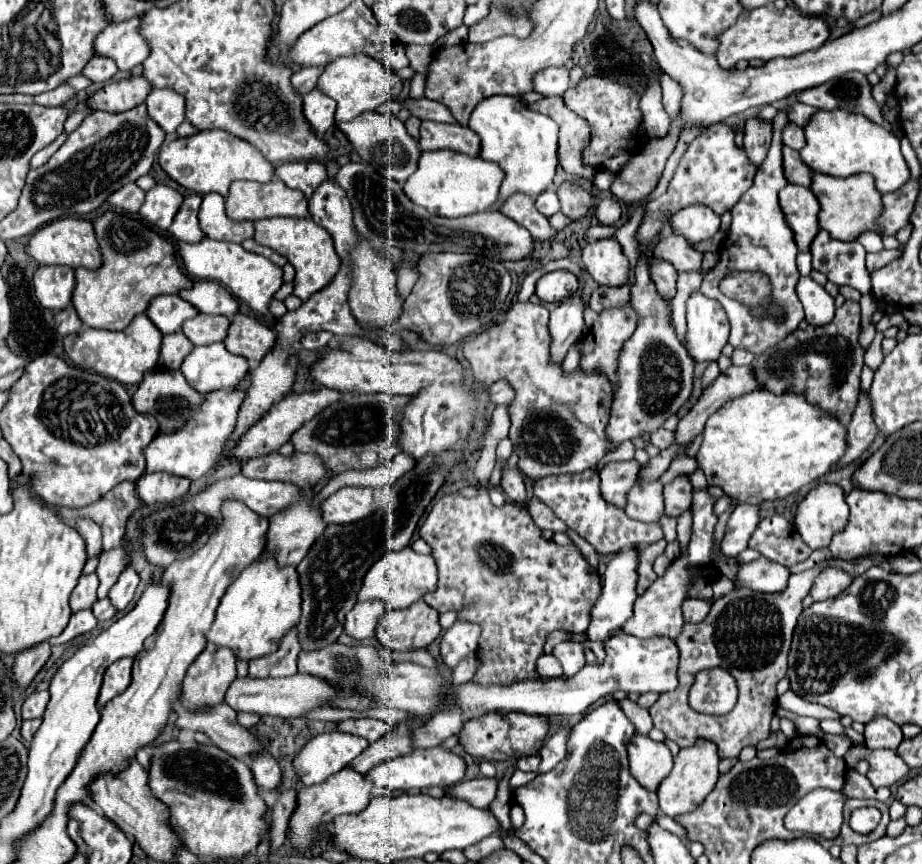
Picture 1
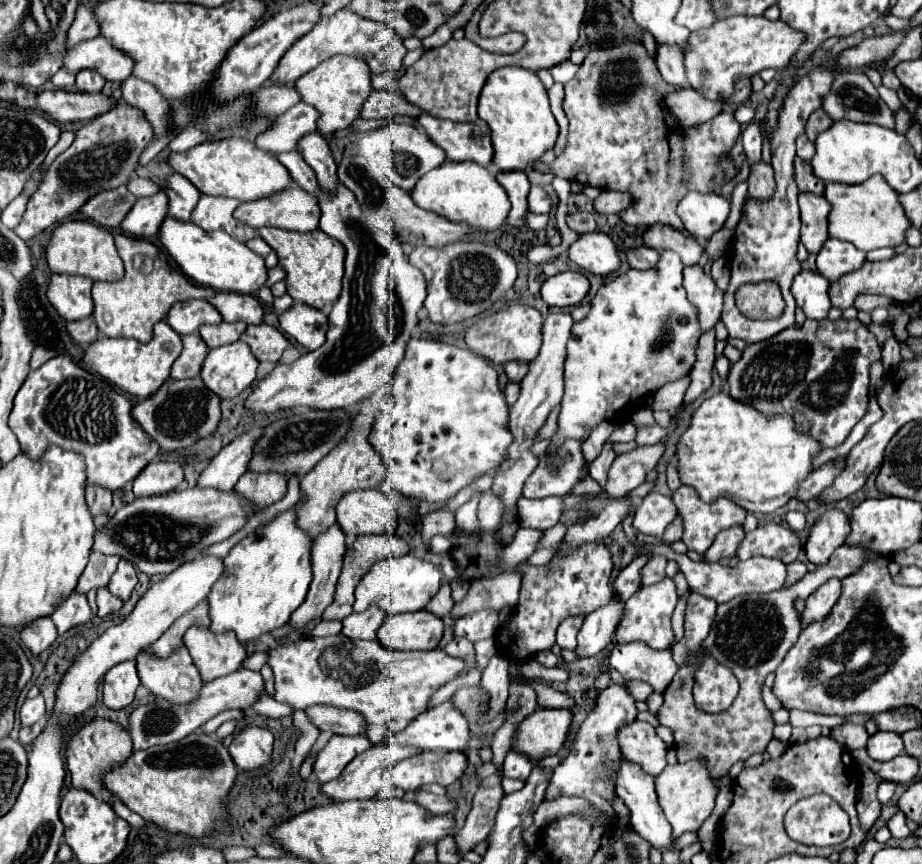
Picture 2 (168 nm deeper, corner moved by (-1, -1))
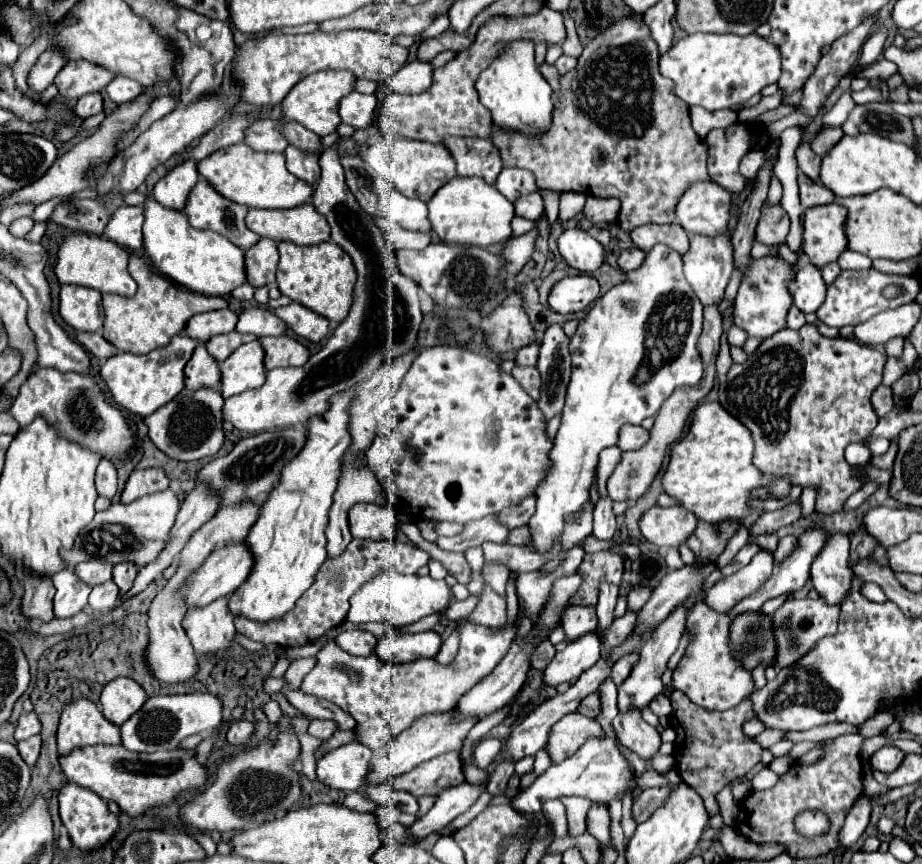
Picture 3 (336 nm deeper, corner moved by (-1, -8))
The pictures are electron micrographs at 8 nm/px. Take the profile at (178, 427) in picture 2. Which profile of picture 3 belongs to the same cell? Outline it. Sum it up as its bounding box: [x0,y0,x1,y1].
[145,388,223,460]

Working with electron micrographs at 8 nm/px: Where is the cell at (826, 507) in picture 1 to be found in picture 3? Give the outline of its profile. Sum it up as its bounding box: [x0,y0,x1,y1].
[811,534,853,606]

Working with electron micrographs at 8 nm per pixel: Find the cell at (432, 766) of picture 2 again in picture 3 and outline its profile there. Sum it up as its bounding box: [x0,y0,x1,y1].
[389,752,465,798]

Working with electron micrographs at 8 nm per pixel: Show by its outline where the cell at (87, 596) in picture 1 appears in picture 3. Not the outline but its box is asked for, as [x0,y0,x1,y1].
[75,560,111,586]

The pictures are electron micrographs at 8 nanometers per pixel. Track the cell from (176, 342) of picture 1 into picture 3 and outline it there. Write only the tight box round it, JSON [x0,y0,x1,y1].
[185,346,221,388]

